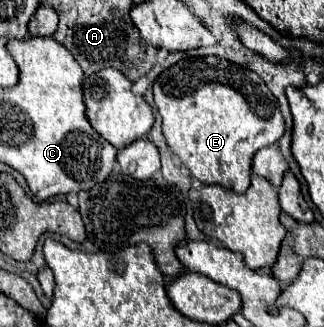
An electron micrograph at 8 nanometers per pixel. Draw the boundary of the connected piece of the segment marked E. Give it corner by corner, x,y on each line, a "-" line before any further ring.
186,58
160,74
154,82
154,102
162,114
162,130
170,150
182,164
204,184
220,184
238,194
246,192
252,176
252,158
260,148
278,142
286,130
278,102
268,86
252,70
238,66
226,58

